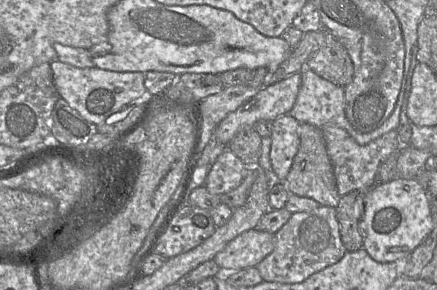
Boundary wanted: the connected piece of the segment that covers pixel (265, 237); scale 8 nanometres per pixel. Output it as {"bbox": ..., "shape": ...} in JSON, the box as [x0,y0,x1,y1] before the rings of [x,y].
{"bbox":[213,228,275,270],"shape":[[[253,228],[235,237],[213,260],[222,269],[241,270],[256,267],[275,246],[275,234]]]}

